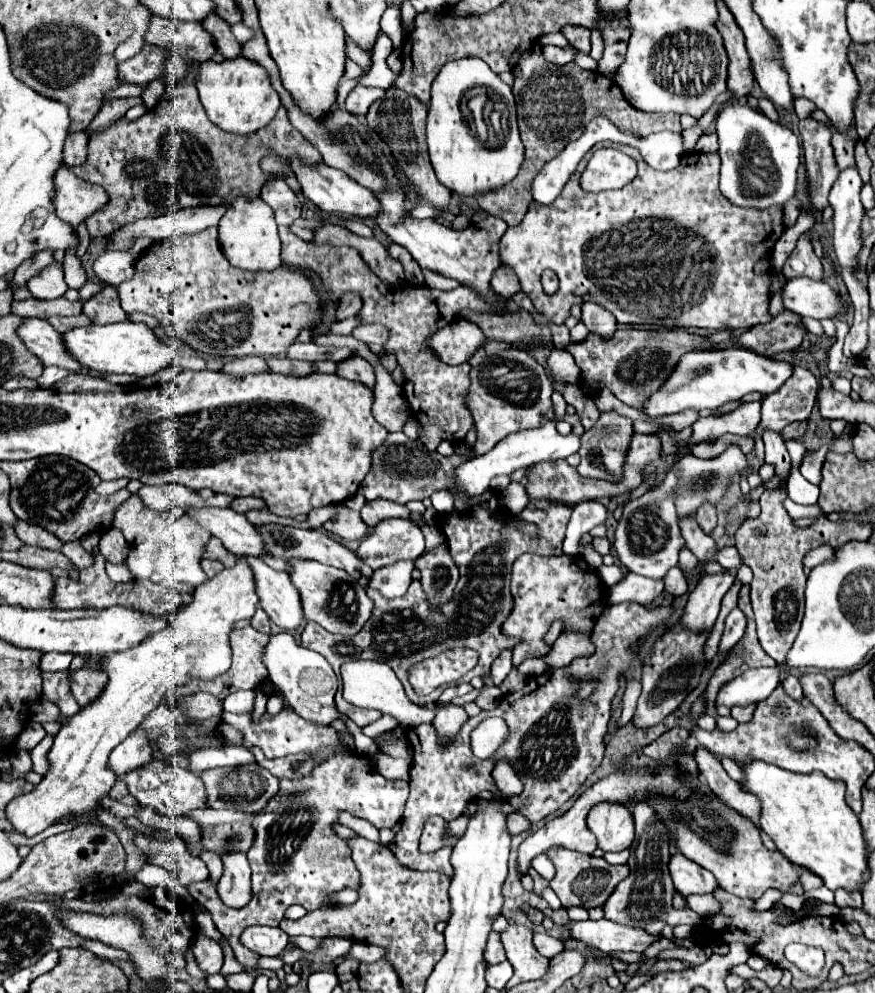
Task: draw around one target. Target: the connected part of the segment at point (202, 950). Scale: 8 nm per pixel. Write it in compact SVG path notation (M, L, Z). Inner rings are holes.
M194 935L194 941L192 941L192 953L194 953L194 959L198 963L198 967L206 973L206 975L214 975L222 969L222 963L224 963L224 953L220 949L220 945L206 937L206 935Z

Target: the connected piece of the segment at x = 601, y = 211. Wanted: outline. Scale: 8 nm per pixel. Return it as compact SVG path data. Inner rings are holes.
M620 145L618 149L638 161L638 175L632 183L628 183L620 191L602 191L596 195L584 193L578 185L578 179L580 179L580 173L584 171L584 163L588 163L588 159L592 157L592 153L588 151L552 205L530 203L530 209L524 215L522 223L516 227L510 227L504 233L504 237L500 241L502 263L506 263L514 269L514 273L520 279L522 291L532 299L536 309L540 313L544 313L550 319L550 323L560 325L570 317L570 307L574 305L574 295L576 295L582 301L594 301L594 303L602 305L616 317L618 323L628 323L628 325L656 323L656 325L666 325L666 327L674 325L674 327L698 327L698 329L720 331L720 329L748 329L752 325L768 323L770 321L770 313L768 313L770 271L756 275L752 265L756 261L760 261L762 257L768 257L772 253L776 241L780 239L780 235L784 231L782 207L770 207L764 211L742 209L742 207L732 205L728 199L724 199L718 189L718 175L720 175L718 153L690 153L690 155L682 157L680 165L674 171L656 171L642 161L642 157L636 149L632 149L628 145ZM662 221L666 221L666 227L678 227L678 229L688 227L694 235L708 241L708 245L716 251L716 257L712 259L712 263L716 267L716 275L714 275L714 281L706 287L700 305L690 307L688 311L680 313L674 319L658 321L658 319L648 317L640 323L640 315L630 313L626 309L626 275L622 275L622 271L626 267L634 267L636 263L640 263L644 259L644 255L648 255L652 241L654 241L652 229L660 229L658 223L662 223ZM544 269L554 269L554 273L560 279L560 287L554 295L546 295L542 291L540 275Z

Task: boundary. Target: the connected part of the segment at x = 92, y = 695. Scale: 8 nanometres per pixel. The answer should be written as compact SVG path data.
M86 667L78 669L76 673L70 673L72 681L72 693L80 707L90 703L90 699L98 699L102 695L102 687L106 687L106 673L102 671L88 671Z

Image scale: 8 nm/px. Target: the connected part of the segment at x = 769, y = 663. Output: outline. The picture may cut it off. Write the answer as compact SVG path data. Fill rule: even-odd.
M742 585L742 589L740 589L738 607L748 617L748 629L746 629L744 639L734 647L730 657L716 669L714 677L710 679L710 683L704 691L704 697L702 697L702 701L706 703L706 711L714 709L714 699L716 699L720 687L726 685L730 679L736 679L738 675L742 675L744 671L754 669L754 667L774 667L776 665L776 661L768 653L764 653L764 649L760 647L760 643L756 639L756 623L754 623L754 613L752 613L752 605L750 605L748 585Z

